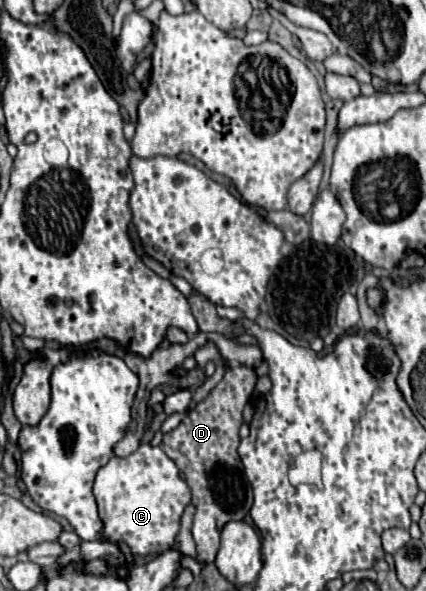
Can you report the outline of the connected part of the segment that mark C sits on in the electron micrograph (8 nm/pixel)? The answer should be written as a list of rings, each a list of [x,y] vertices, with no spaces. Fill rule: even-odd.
[[[142,444],[126,458],[114,456],[106,466],[102,466],[94,480],[94,496],[104,522],[104,538],[108,542],[82,542],[82,560],[88,562],[94,558],[104,558],[114,566],[124,562],[120,542],[126,544],[132,554],[142,556],[156,556],[168,550],[180,530],[178,520],[190,504],[190,488],[184,480],[180,480],[176,464],[160,446],[150,444]]]

